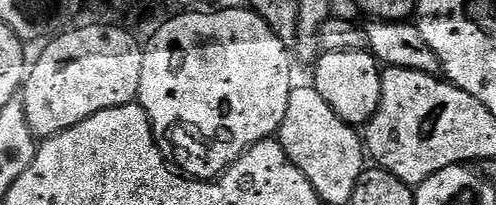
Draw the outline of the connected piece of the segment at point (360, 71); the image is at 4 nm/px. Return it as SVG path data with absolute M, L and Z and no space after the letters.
M363 49L353 51L333 51L322 54L315 65L315 81L313 87L337 111L337 115L345 124L352 127L366 126L371 116L381 103L381 66L370 52Z

